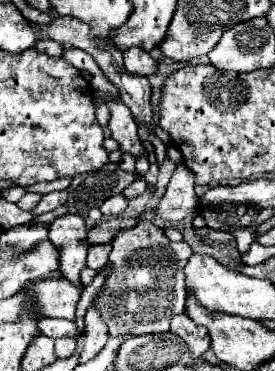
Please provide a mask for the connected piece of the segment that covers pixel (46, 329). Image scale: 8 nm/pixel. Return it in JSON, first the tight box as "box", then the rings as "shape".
{"box":[38,318,78,338],"shape":[[[42,318],[38,322],[38,328],[42,334],[50,338],[62,338],[62,336],[76,336],[78,328],[76,324],[70,324],[70,320],[56,320],[56,318]]]}

